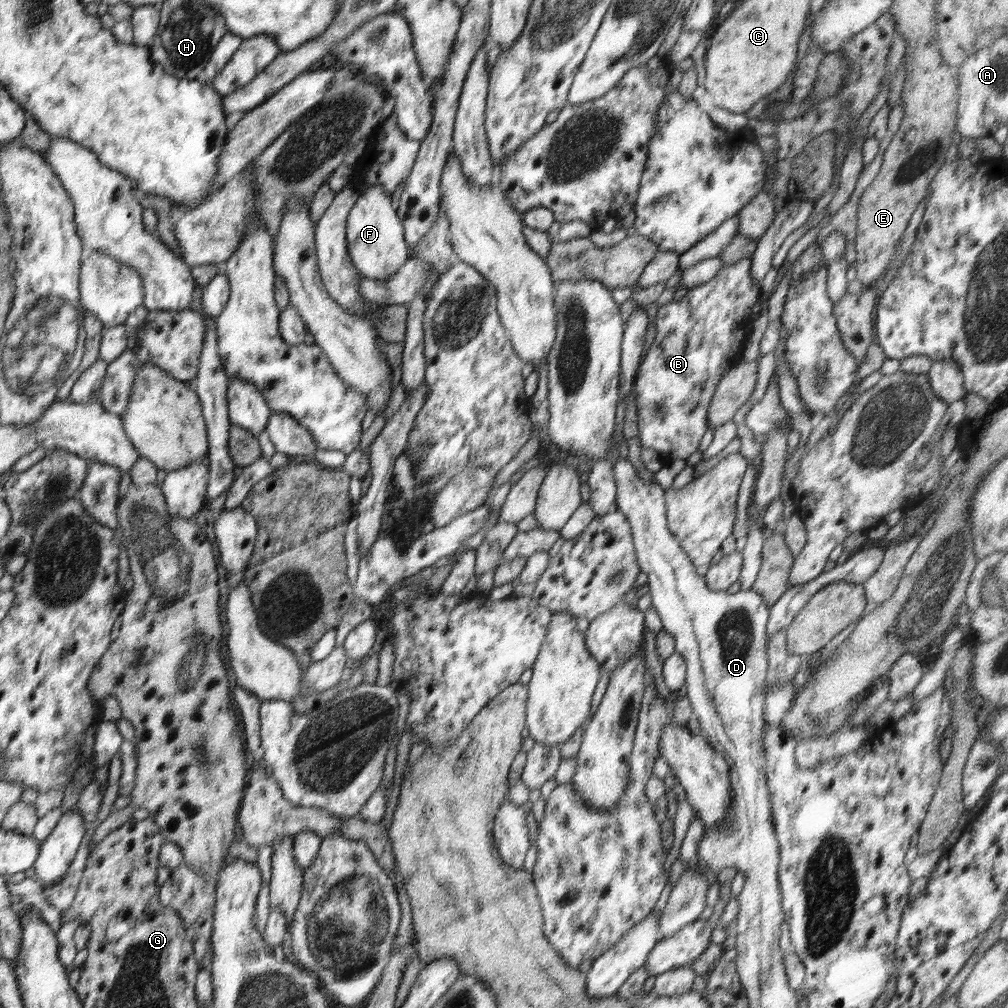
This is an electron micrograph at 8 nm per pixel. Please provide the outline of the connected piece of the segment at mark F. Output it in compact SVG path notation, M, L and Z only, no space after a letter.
M382 185L368 187L360 193L347 218L346 240L350 260L357 272L366 279L390 278L408 260L402 223L397 209L392 206L392 194L385 191Z

